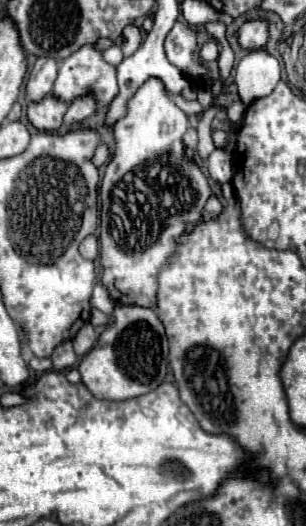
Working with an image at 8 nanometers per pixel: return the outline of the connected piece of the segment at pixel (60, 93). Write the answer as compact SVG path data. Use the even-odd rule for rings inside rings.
M85 45L79 51L75 51L69 59L61 61L55 85L53 85L53 95L65 103L73 103L79 97L91 95L97 101L97 111L103 111L117 95L117 69L113 65L107 65L103 61L101 53L93 49L93 45Z

